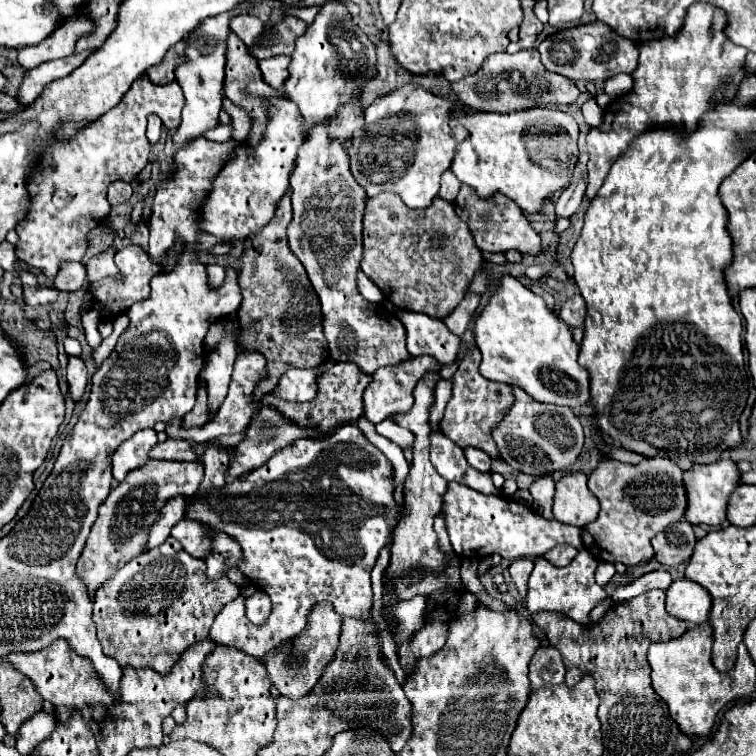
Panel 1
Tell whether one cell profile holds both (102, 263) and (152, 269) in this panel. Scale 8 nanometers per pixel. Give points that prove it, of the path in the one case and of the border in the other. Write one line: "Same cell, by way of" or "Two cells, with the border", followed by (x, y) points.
Two cells, with the border (87, 284), (109, 277), (121, 279), (122, 272), (117, 268), (117, 264), (114, 261), (115, 254), (118, 252)

